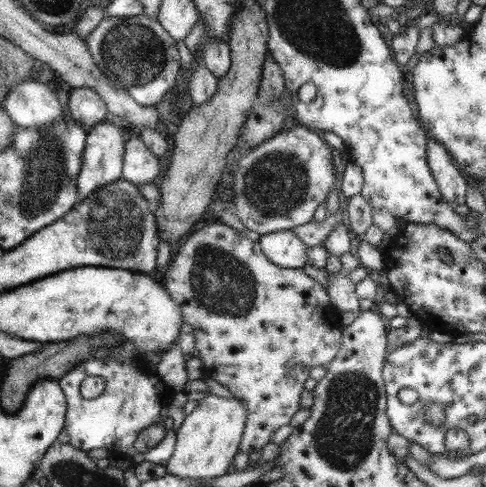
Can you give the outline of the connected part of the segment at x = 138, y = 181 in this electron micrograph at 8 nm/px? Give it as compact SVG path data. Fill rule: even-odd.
M137 134L126 139L122 156L121 179L135 187L153 183L159 179L159 160L141 142Z

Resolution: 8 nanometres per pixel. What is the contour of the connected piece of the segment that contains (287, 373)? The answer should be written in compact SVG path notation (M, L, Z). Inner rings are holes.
M215 221L183 239L163 275L164 289L179 305L182 322L193 330L193 355L203 363L202 374L225 386L244 404L246 419L238 452L248 455L252 450L261 450L270 442L272 433L300 409L298 402L305 392L303 383L309 378L309 370L333 360L339 352L342 326L337 316L335 320L323 320L333 318L333 314L323 314L328 294L319 283L300 268L275 266L260 251L259 243L251 242L244 233Z

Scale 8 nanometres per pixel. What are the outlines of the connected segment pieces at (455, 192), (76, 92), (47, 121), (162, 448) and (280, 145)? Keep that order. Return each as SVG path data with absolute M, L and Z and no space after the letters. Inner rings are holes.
M430 136L426 142L426 163L441 197L453 205L464 204L467 183L450 154Z
M89 88L71 89L66 103L69 116L73 122L81 124L83 130L89 130L90 126L105 121L107 114L105 103Z
M33 80L21 82L10 90L1 109L13 125L35 130L51 126L63 117L61 106L52 90Z
M124 341L121 345L122 349L116 356L79 361L56 380L66 400L63 429L69 435L68 443L84 453L95 448L106 448L109 452L119 452L131 462L147 461L157 465L164 464L174 449L176 435L172 429L167 430L164 438L145 454L137 452L133 443L142 430L168 418L167 406L175 392L163 386L154 373L144 374L144 366L138 366L143 354L129 341ZM87 376L99 376L105 381L102 393L95 398L83 399L79 395L79 382Z
M289 123L286 129L266 138L250 151L243 153L233 172L233 204L237 218L244 228L259 235L277 231L291 231L296 226L305 224L313 218L315 208L325 202L331 186L335 182L335 171L331 164L332 148L311 129L295 123Z

